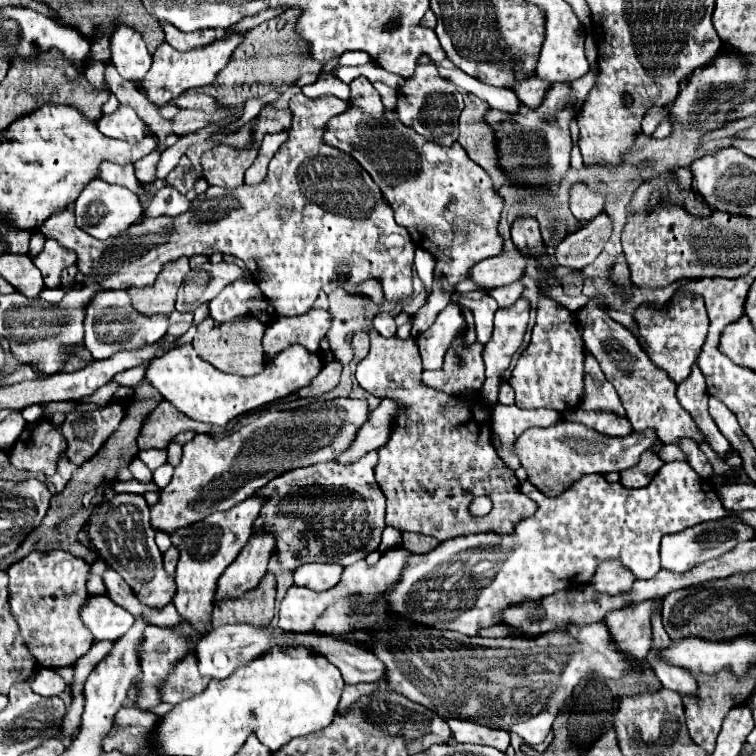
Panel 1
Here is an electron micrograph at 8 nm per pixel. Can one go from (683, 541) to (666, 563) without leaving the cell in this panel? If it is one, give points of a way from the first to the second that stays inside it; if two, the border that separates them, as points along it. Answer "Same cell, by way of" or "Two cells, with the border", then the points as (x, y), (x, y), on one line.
Same cell, by way of (671, 552)

